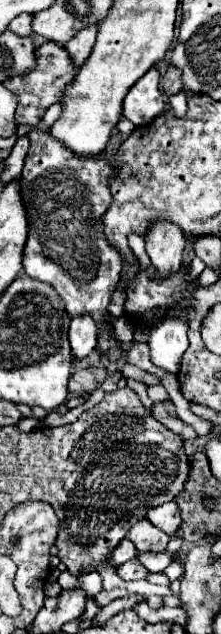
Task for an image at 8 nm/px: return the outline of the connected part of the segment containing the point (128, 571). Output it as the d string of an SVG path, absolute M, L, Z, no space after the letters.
M130 559L128 563L120 565L118 567L118 575L124 579L124 581L136 581L136 579L146 579L150 573L144 565L140 565L136 559Z

